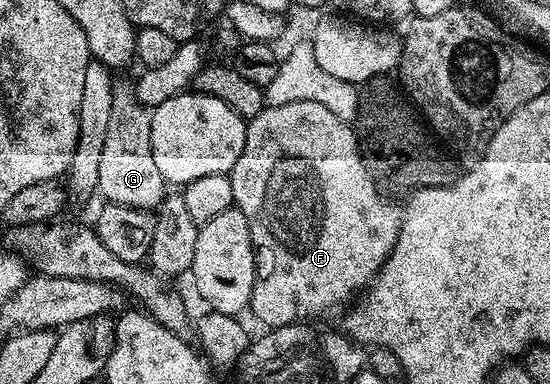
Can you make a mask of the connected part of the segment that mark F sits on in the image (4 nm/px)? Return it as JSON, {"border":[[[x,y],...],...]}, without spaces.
{"border":[[[300,100],[299,102],[287,102],[283,106],[267,106],[258,116],[252,117],[245,126],[243,154],[239,154],[232,172],[228,175],[231,178],[233,203],[243,214],[243,218],[247,218],[247,226],[251,230],[251,242],[253,243],[255,282],[251,290],[248,311],[253,312],[254,318],[259,323],[265,324],[261,326],[266,329],[305,322],[308,321],[308,316],[321,316],[328,308],[337,308],[340,304],[345,303],[348,305],[354,297],[364,293],[369,287],[369,283],[377,275],[377,271],[381,269],[383,262],[395,246],[397,234],[401,229],[402,209],[398,205],[396,208],[395,205],[388,204],[385,201],[388,199],[382,195],[373,179],[367,174],[361,161],[361,151],[357,149],[357,135],[354,134],[352,127],[346,121],[335,118],[335,114],[327,110],[327,106],[319,106],[319,102]]]}

